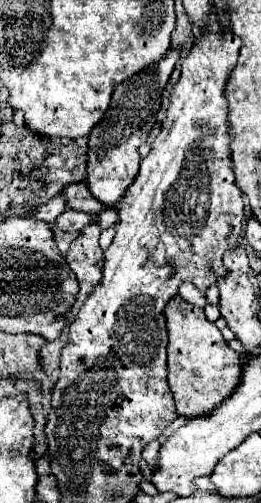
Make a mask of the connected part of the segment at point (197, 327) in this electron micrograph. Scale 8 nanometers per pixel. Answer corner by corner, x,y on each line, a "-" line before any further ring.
176,296
166,306
168,320
168,384
176,400
180,416
194,420
210,414
220,406
242,378
242,358
222,338
220,330
210,322
204,310
186,304

